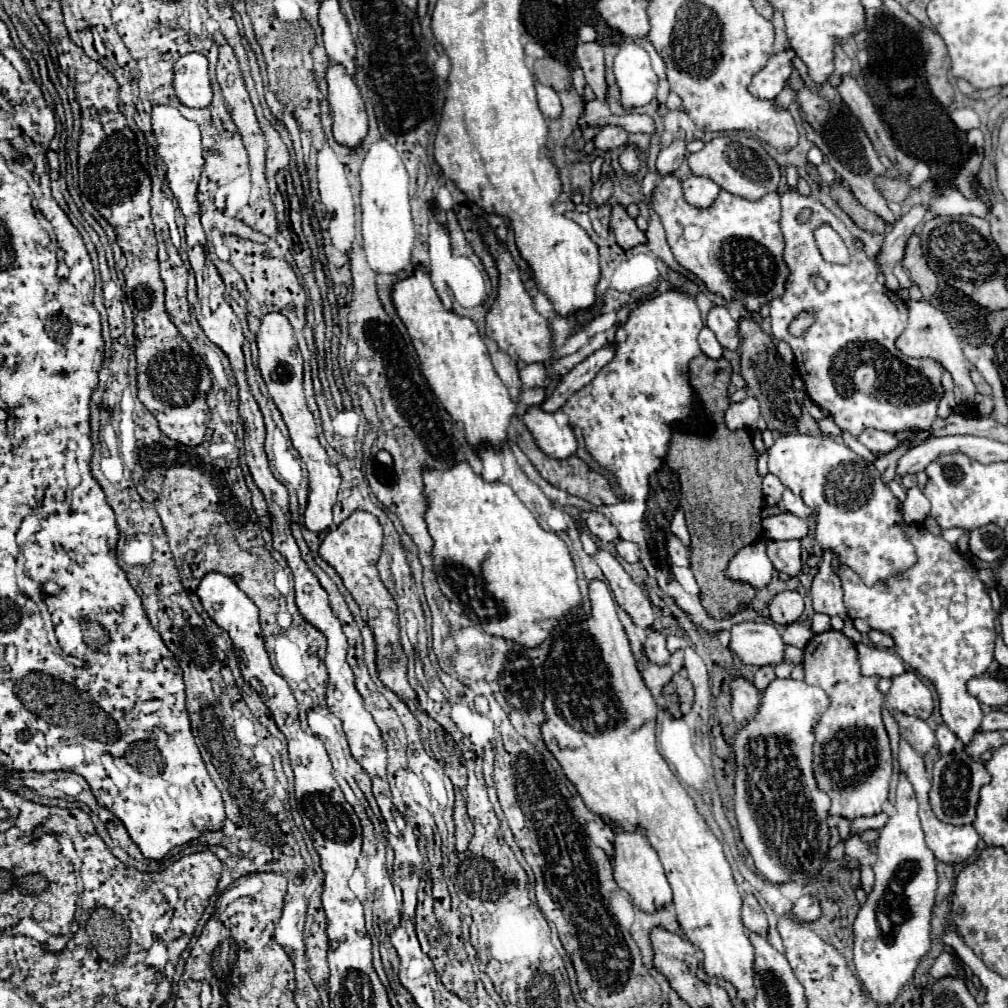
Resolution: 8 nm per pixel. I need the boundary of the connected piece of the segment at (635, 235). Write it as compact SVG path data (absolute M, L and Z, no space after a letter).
M614 206L612 208L612 218L610 218L610 226L614 230L614 238L618 242L620 248L630 250L634 246L646 244L646 234L636 226L636 222L626 214L626 210L622 206Z

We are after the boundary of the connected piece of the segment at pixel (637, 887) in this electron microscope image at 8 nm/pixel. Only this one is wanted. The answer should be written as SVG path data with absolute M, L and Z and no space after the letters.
M636 826L634 832L628 830L618 830L614 832L614 856L612 856L612 868L614 868L614 880L618 884L618 888L622 888L624 892L630 894L632 902L640 908L640 910L656 910L664 904L668 904L672 900L672 890L670 884L664 876L660 858L656 854L656 850L650 846L646 832L642 826Z

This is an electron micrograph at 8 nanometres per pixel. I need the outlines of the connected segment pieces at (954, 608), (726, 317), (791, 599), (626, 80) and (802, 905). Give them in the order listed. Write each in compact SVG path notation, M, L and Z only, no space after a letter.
M910 524L904 528L904 536L914 544L916 548L916 564L910 566L904 572L892 574L886 580L876 582L874 586L866 586L860 576L846 564L840 564L838 576L844 590L844 604L848 610L848 616L852 620L862 618L870 624L870 628L880 630L894 638L896 654L910 664L920 676L928 678L936 694L940 698L940 714L944 724L964 742L968 744L974 734L980 730L982 722L982 710L980 702L968 694L966 682L974 676L982 676L990 662L994 660L994 642L996 642L996 630L994 630L994 610L990 596L984 588L984 582L978 578L974 566L970 566L960 552L950 546L944 538L930 534L922 524Z
M714 306L708 314L706 326L716 334L716 340L728 348L728 350L736 350L740 344L738 338L738 322L734 322L734 318L730 316L730 312L722 306Z
M780 592L768 604L768 610L770 610L770 618L776 624L788 626L800 618L800 614L804 612L804 602L798 592Z
M632 42L624 44L614 58L614 76L624 108L644 106L654 100L658 76L652 70L650 56L644 48Z
M800 896L800 898L794 902L790 914L792 914L794 918L802 920L802 922L816 920L816 918L820 918L820 914L822 914L820 900L816 900L816 896Z

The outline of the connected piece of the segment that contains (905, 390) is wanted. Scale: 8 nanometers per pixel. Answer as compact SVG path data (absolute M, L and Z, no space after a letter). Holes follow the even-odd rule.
M786 188L782 192L780 226L786 240L784 258L790 268L790 278L784 298L770 302L772 334L792 348L810 400L852 436L858 436L864 428L884 432L930 428L942 398L942 366L936 360L908 358L896 348L896 338L908 326L906 302L896 292L878 284L874 262L862 250L854 248L854 238L848 228L816 198ZM804 208L810 208L812 216L800 224L796 222L796 214ZM822 224L830 224L842 236L852 256L850 264L838 266L822 258L814 240L814 232ZM812 276L822 276L828 282L828 290L818 292ZM790 306L812 306L816 312L816 322L800 338L788 334Z

